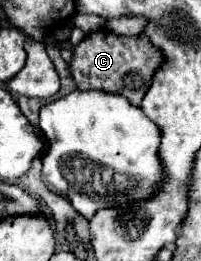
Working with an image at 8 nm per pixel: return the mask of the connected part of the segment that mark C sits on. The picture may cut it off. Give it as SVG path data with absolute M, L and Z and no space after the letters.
M107 28L89 32L77 46L71 48L71 74L81 90L105 90L125 96L133 106L139 106L153 82L153 72L165 64L165 56L145 36L119 36Z

